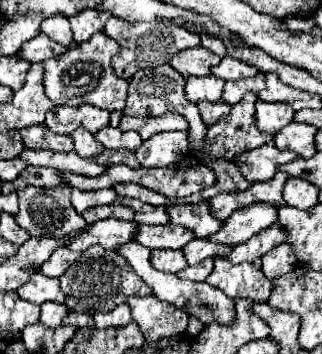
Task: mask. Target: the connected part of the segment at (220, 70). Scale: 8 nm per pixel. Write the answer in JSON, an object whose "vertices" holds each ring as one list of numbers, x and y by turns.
{"vertices":[[225,56,217,66,211,68,211,74,223,80,241,80,247,76,255,76,259,70,243,60,237,60,233,56]]}

